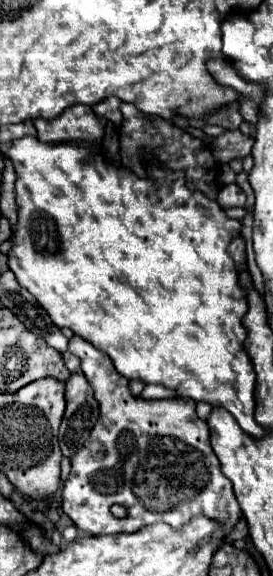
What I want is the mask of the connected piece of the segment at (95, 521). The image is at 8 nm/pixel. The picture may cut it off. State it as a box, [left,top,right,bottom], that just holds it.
[62,335,242,537]

